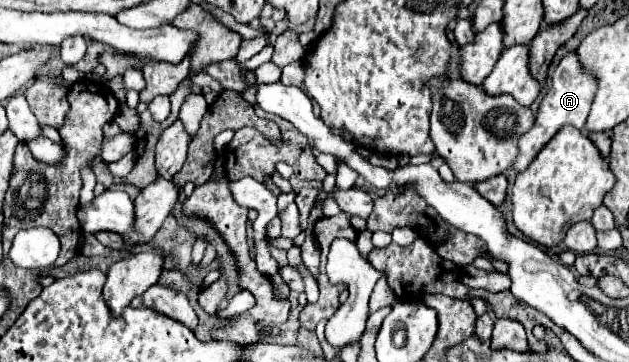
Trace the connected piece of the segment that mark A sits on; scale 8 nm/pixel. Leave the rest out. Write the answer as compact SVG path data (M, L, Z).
M568 51L560 63L556 65L554 69L554 75L552 75L552 85L550 85L550 91L542 97L540 101L540 107L538 107L538 115L536 115L536 123L530 131L526 131L522 137L520 137L520 143L518 143L518 149L520 149L520 155L516 157L514 161L514 169L520 173L524 171L530 161L538 155L538 151L556 135L556 131L570 123L578 129L584 129L586 125L586 117L590 113L590 105L592 105L592 99L594 99L594 93L598 89L598 79L580 63L580 57L576 51Z

